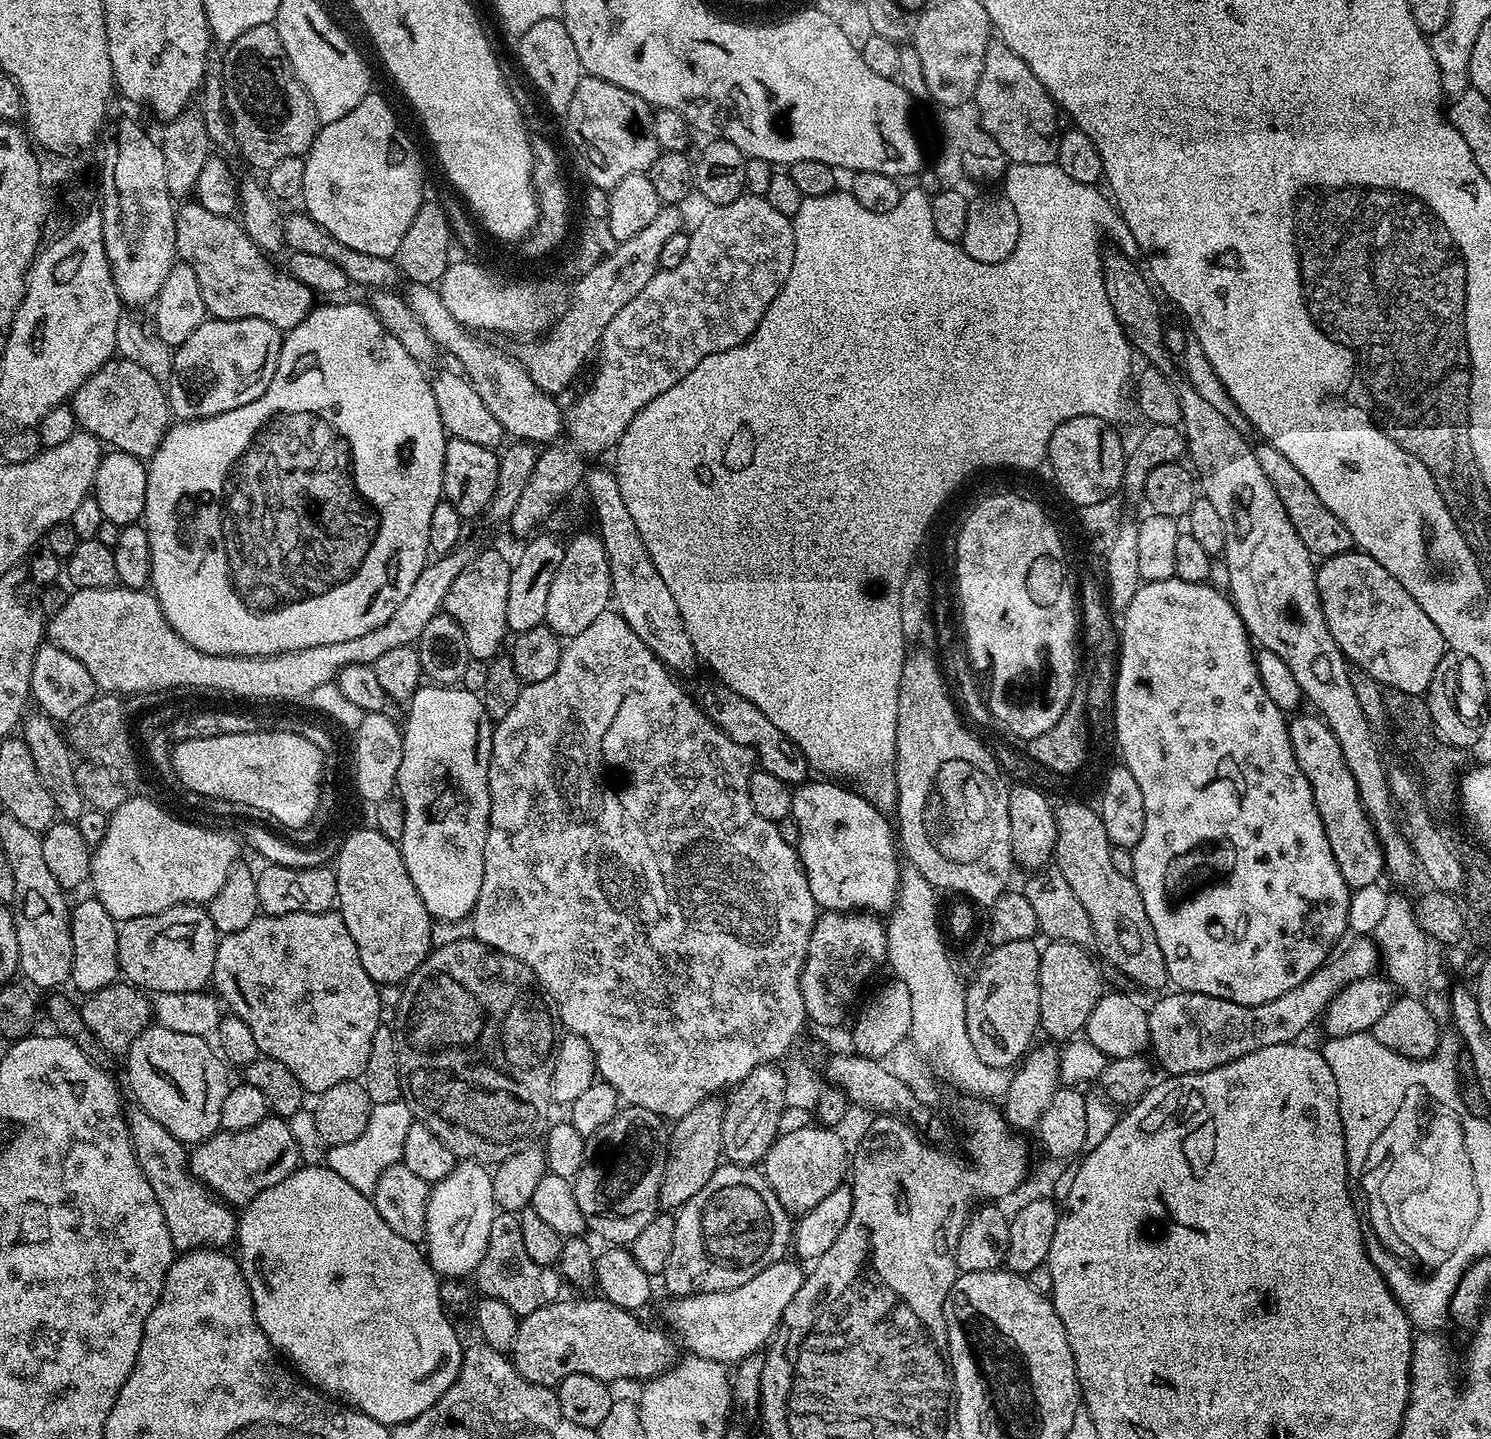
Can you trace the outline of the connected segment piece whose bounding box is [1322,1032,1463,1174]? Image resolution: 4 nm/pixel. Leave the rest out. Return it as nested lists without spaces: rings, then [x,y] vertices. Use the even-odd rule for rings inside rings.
[[[1359,1032],[1349,1036],[1333,1036],[1325,1039],[1322,1051],[1326,1058],[1326,1066],[1334,1070],[1334,1082],[1338,1082],[1338,1110],[1342,1118],[1342,1130],[1346,1138],[1346,1162],[1348,1171],[1352,1174],[1361,1173],[1361,1160],[1364,1160],[1364,1153],[1368,1150],[1368,1143],[1376,1136],[1379,1129],[1384,1128],[1392,1112],[1396,1112],[1396,1104],[1400,1104],[1400,1096],[1404,1096],[1405,1090],[1411,1088],[1425,1088],[1437,1092],[1441,1102],[1447,1102],[1451,1108],[1462,1109],[1462,1098],[1459,1087],[1454,1086],[1454,1076],[1450,1071],[1450,1064],[1441,1058],[1431,1060],[1407,1060],[1402,1054],[1394,1054],[1382,1042],[1378,1042],[1371,1034]]]

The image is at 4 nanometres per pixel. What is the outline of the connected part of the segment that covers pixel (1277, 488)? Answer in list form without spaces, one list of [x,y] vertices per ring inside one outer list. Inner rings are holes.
[[[1260,442],[1260,445],[1257,443],[1254,451],[1258,458],[1258,466],[1266,470],[1266,478],[1270,478],[1270,486],[1274,486],[1274,494],[1278,494],[1278,499],[1282,501],[1286,518],[1290,518],[1290,526],[1294,526],[1298,538],[1302,538],[1302,546],[1306,546],[1310,555],[1313,558],[1327,558],[1353,551],[1350,530],[1346,530],[1346,526],[1342,526],[1342,522],[1334,518],[1334,514],[1330,514],[1326,506],[1322,506],[1318,494],[1314,494],[1310,482],[1306,482],[1306,478],[1298,474],[1294,462],[1288,461],[1286,454],[1282,454],[1282,450],[1267,442]]]

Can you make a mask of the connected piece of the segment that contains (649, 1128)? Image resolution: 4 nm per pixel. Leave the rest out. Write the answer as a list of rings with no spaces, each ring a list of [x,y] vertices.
[[[624,1106],[602,1130],[587,1137],[586,1158],[572,1180],[572,1189],[589,1233],[601,1236],[612,1246],[630,1246],[661,1211],[660,1187],[668,1157],[668,1133],[664,1117],[642,1106]]]

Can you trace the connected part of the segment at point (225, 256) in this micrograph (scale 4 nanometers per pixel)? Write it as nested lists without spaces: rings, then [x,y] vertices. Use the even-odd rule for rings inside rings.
[[[195,202],[181,203],[176,210],[176,254],[198,274],[204,311],[209,317],[217,320],[262,318],[262,322],[270,322],[270,326],[287,330],[298,326],[298,322],[312,313],[313,292],[287,271],[280,269],[279,272],[246,234],[239,219],[214,214]]]

